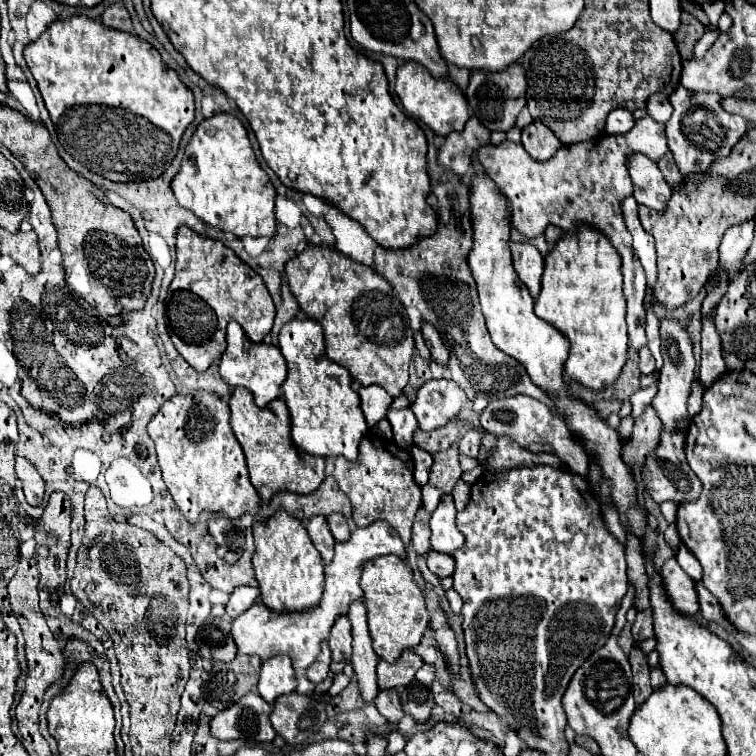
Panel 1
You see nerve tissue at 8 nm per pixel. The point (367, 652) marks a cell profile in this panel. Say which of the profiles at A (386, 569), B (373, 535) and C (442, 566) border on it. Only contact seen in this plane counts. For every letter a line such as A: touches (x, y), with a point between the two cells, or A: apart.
A: touches (368, 630)
B: touches (350, 602)
C: apart

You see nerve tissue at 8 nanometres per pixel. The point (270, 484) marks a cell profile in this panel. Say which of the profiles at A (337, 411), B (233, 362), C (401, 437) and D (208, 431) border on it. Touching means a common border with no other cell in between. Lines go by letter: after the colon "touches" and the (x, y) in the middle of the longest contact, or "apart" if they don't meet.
A: touches (290, 433)
B: touches (253, 396)
C: apart
D: touches (243, 454)

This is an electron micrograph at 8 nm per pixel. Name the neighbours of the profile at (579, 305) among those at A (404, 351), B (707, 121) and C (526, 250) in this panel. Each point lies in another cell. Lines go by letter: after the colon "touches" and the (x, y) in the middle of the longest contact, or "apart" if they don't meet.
A: apart
B: apart
C: touches (541, 279)

